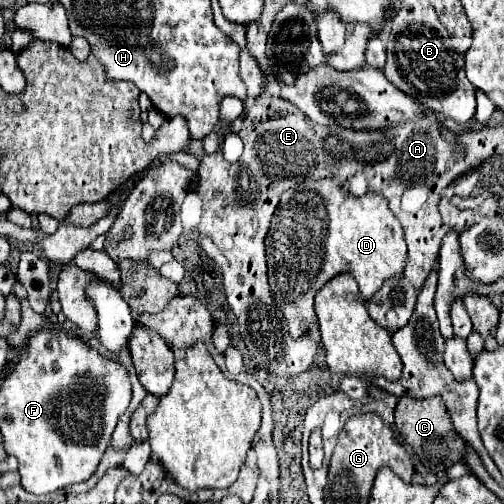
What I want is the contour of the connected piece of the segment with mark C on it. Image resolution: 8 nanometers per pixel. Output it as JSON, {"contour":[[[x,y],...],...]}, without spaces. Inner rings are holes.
{"contour":[[[407,396],[399,398],[395,408],[395,428],[401,434],[403,442],[409,444],[413,452],[425,460],[425,466],[429,472],[435,472],[437,476],[441,476],[449,466],[463,462],[463,452],[467,450],[467,444],[453,430],[445,404],[439,396],[425,398],[425,400],[411,400]]]}

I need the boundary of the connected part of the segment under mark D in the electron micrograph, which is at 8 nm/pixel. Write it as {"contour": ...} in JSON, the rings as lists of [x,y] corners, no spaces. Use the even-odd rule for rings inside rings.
{"contour":[[[337,180],[305,182],[297,188],[283,192],[281,202],[273,214],[269,232],[265,236],[265,248],[267,248],[271,296],[287,320],[289,334],[293,340],[305,336],[313,328],[317,330],[319,320],[313,314],[313,298],[331,278],[349,272],[359,284],[361,298],[367,302],[377,290],[381,290],[381,286],[389,278],[403,274],[407,264],[407,246],[403,238],[403,228],[387,208],[387,202],[377,194],[365,194],[361,198],[353,198],[339,186]]]}

